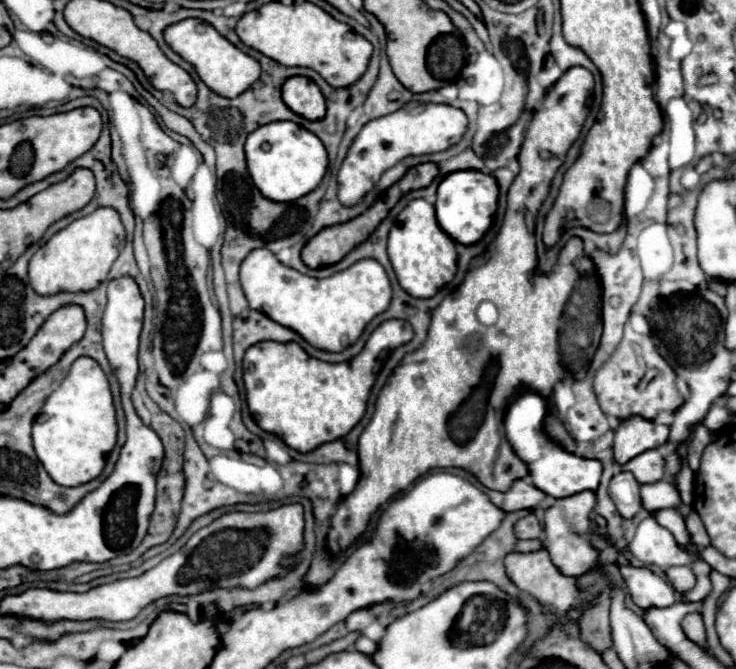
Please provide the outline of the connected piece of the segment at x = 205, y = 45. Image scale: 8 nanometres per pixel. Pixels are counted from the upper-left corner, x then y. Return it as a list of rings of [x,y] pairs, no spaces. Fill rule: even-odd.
[[[184,19],[178,21],[164,31],[166,43],[194,69],[198,71],[200,79],[222,97],[238,97],[244,89],[248,89],[258,77],[260,77],[260,63],[250,57],[248,53],[240,51],[236,45],[232,45],[226,37],[222,37],[210,23],[200,19]]]

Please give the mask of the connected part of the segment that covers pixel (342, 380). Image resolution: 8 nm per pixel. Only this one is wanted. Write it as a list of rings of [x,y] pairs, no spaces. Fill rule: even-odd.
[[[388,319],[378,325],[364,353],[344,363],[326,363],[310,357],[298,343],[260,341],[244,355],[244,387],[250,411],[264,431],[276,433],[284,443],[300,453],[308,453],[324,441],[344,437],[362,419],[368,393],[376,381],[376,359],[382,349],[396,349],[412,339],[408,321]],[[374,343],[374,347],[370,347]],[[380,343],[380,349],[376,345]]]

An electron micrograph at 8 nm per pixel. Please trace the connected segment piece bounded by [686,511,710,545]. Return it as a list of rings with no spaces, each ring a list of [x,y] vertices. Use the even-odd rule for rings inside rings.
[[[692,511],[692,517],[686,517],[686,525],[688,525],[688,533],[692,537],[692,543],[696,543],[696,545],[710,545],[708,533],[706,533],[700,517],[696,515],[696,511]]]

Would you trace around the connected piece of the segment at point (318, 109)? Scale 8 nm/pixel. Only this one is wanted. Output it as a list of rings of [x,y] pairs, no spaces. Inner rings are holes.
[[[290,77],[282,87],[284,103],[306,119],[322,119],[326,113],[324,95],[318,85],[308,77]]]

